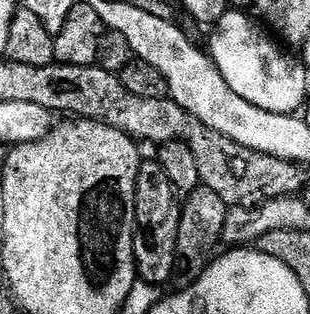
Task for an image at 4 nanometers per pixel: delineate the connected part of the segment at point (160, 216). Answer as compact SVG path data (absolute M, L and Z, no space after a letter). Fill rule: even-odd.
M159 162L141 163L136 179L136 236L133 250L136 255L136 274L148 284L167 285L175 270L175 242L178 238L182 200L176 187L166 178L164 165Z

